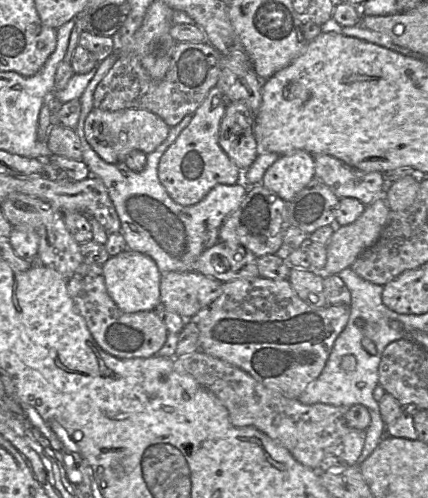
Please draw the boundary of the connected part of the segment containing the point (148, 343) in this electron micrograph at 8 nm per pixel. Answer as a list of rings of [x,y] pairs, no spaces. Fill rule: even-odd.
[[[84,263],[68,280],[67,289],[94,340],[108,354],[120,359],[149,358],[166,342],[169,332],[155,310],[125,313],[119,309],[107,291],[102,266]]]

